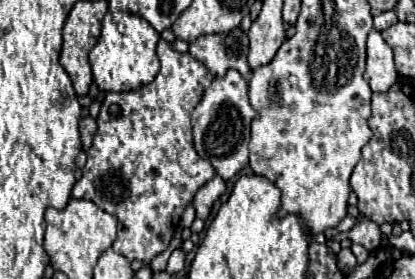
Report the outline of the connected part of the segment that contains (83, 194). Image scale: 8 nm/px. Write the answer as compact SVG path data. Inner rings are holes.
M159 39L157 43L157 57L161 61L161 69L149 85L127 93L105 95L105 101L97 117L97 133L93 137L91 149L87 151L87 163L81 169L83 175L73 185L71 191L71 197L89 199L97 203L101 209L105 209L107 213L117 215L119 225L117 225L117 239L113 243L113 249L125 255L129 261L139 259L145 263L149 263L155 255L163 253L169 247L185 207L191 203L197 189L215 175L213 165L201 159L199 153L195 151L193 131L191 131L191 111L195 109L203 91L211 85L215 77L189 51L179 53L165 39ZM111 105L119 107L117 115L109 111Z

